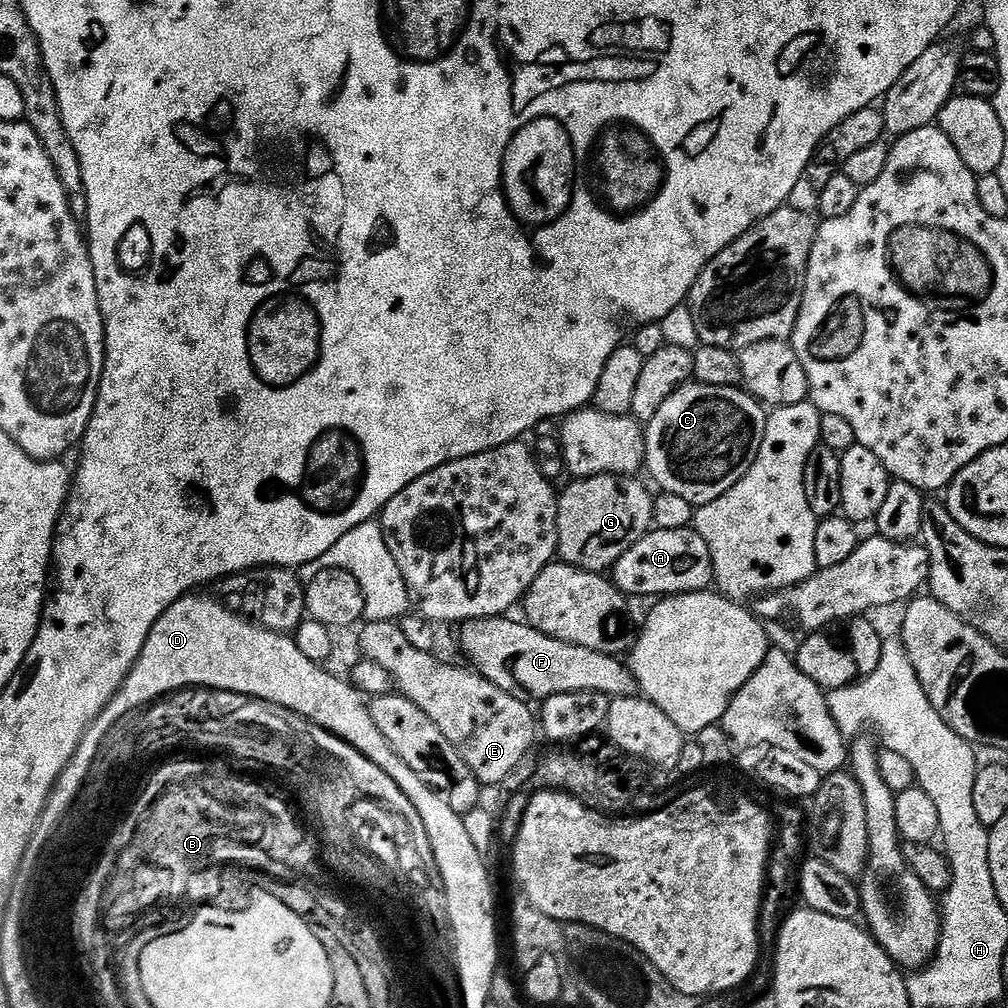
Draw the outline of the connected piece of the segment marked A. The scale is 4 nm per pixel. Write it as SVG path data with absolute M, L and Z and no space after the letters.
M695 527L682 529L656 528L646 533L610 570L615 591L629 598L652 596L663 598L683 592L703 592L714 584L710 546L696 533Z

